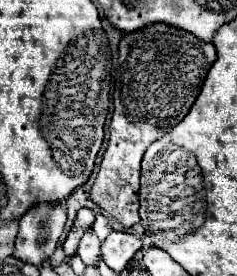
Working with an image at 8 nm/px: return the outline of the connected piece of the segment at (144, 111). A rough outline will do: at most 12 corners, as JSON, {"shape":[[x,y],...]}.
{"shape":[[121,37],[109,145],[89,191],[140,222],[145,149],[187,115],[213,43]]}

